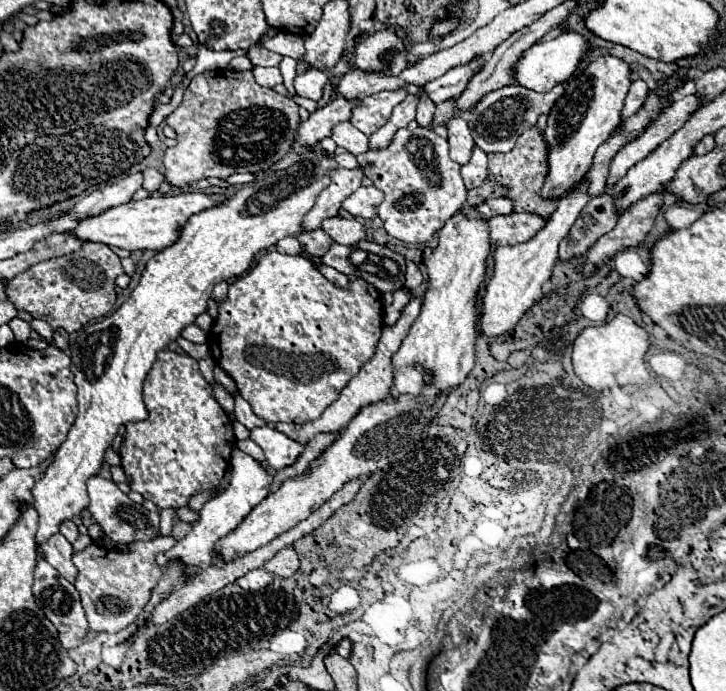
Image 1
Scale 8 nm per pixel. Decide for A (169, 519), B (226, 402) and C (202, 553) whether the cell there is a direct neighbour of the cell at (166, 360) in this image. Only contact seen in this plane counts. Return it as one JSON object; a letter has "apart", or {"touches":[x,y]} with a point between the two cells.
{"A":{"touches":[169,507]},"B":{"touches":[220,405]},"C":{"touches":[230,456]}}

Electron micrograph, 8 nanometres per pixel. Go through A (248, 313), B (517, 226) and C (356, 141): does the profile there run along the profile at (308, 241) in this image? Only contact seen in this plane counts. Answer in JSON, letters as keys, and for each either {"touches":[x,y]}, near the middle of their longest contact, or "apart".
{"A":{"touches":[308,256]},"B":"apart","C":"apart"}

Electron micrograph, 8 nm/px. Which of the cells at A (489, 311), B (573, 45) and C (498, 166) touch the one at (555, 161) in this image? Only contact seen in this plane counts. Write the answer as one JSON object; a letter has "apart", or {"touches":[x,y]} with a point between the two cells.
{"A":{"touches":[571,189]},"B":{"touches":[572,76]},"C":{"touches":[546,172]}}

